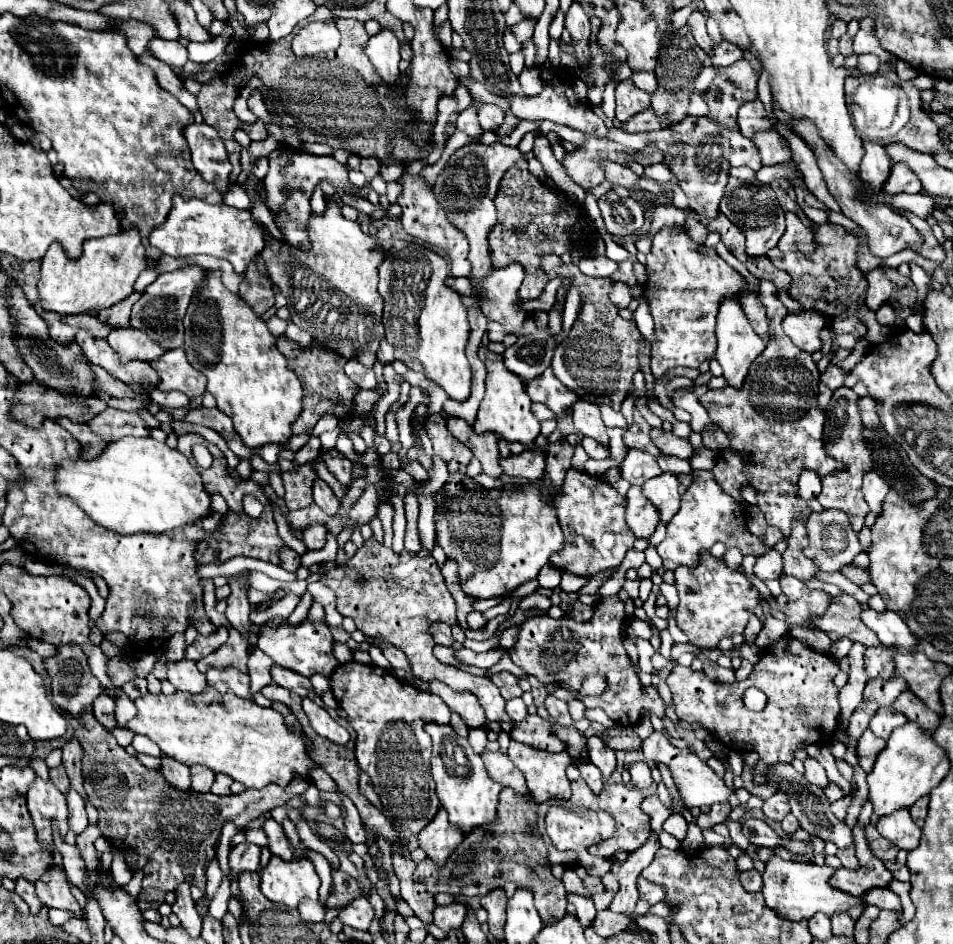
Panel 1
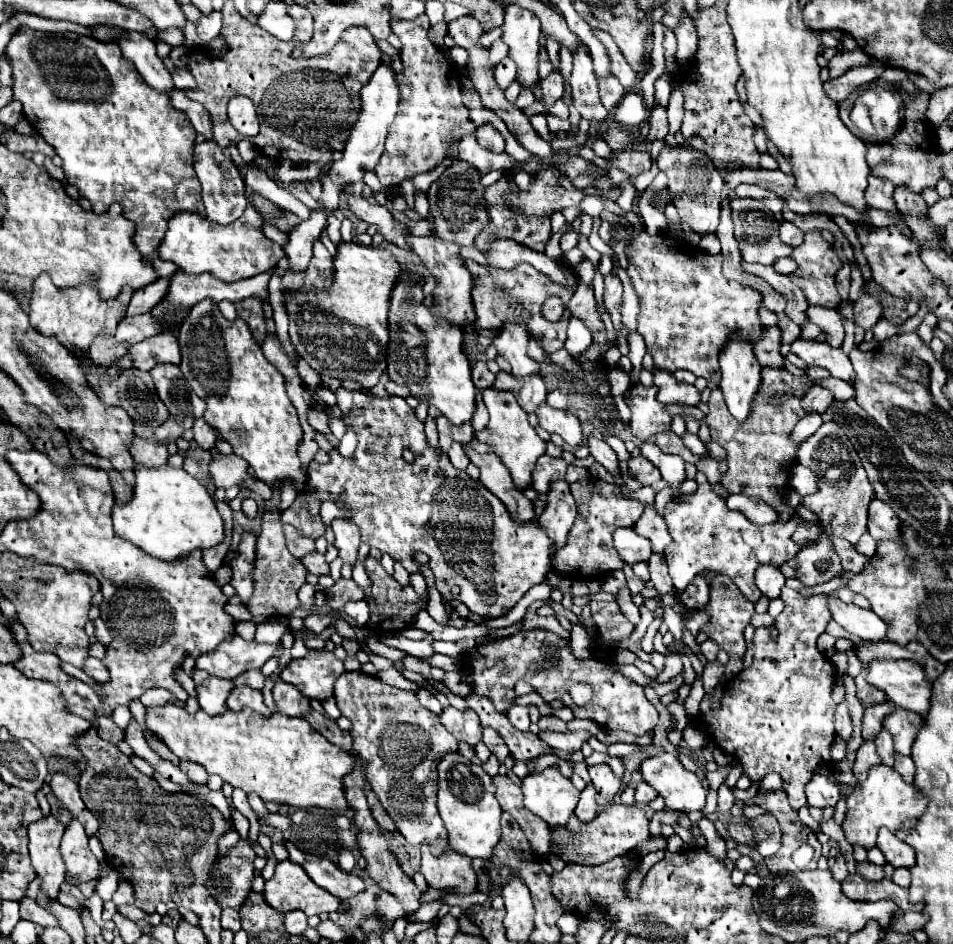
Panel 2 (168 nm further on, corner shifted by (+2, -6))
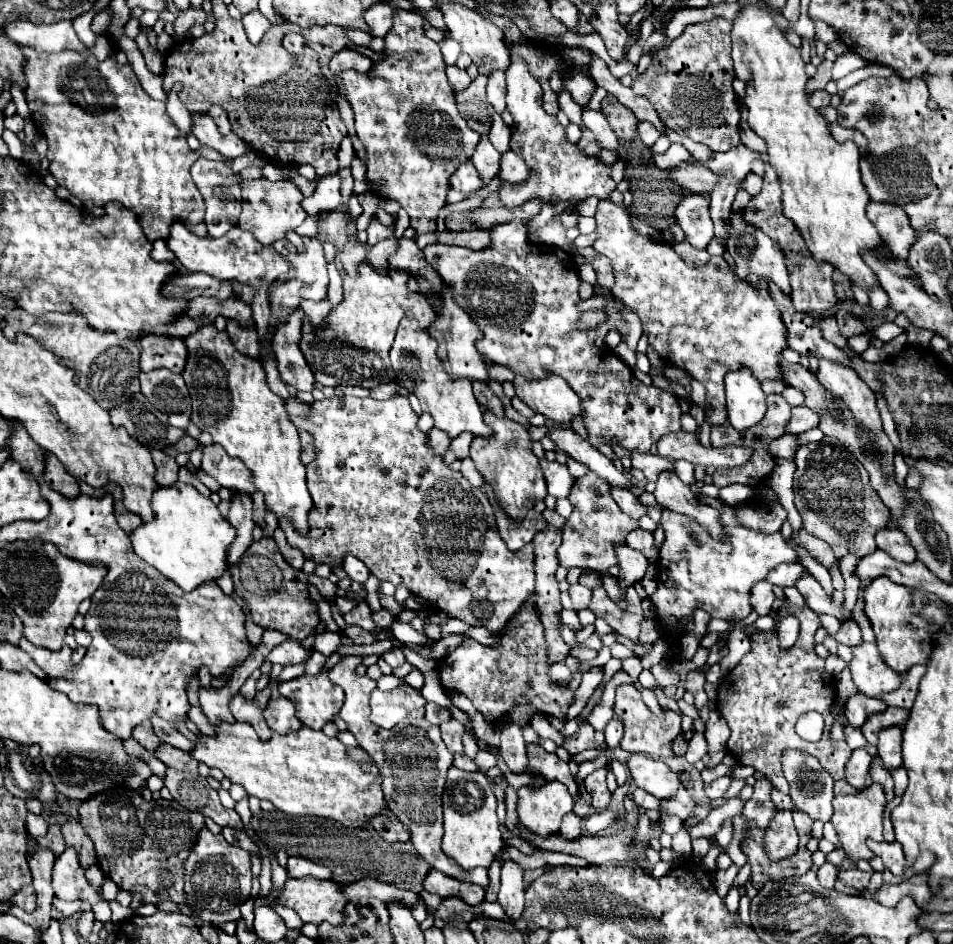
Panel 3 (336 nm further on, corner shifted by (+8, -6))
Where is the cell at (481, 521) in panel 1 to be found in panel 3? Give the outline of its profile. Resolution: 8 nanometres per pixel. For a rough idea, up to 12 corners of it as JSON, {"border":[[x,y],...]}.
{"border":[[289,397],[315,563],[499,633],[535,591],[407,397]]}

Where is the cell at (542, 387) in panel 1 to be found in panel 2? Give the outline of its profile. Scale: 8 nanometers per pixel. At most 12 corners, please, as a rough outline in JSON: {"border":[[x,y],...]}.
{"border":[[543,405],[535,411],[547,433],[567,445],[585,441],[579,419],[571,411]]}

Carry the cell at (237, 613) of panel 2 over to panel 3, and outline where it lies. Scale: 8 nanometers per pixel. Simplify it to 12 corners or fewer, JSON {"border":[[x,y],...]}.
{"border":[[251,617],[245,619],[247,639],[251,645],[261,641],[263,627],[255,625]]}

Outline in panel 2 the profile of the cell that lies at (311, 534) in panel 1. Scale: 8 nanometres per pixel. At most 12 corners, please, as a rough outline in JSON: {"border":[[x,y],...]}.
{"border":[[313,553],[303,565],[313,575],[329,575],[325,555]]}

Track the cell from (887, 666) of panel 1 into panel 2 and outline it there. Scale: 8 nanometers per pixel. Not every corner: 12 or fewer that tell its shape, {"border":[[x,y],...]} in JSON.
{"border":[[867,669],[855,677],[857,697],[863,707],[883,703],[885,693],[873,689],[865,677]]}

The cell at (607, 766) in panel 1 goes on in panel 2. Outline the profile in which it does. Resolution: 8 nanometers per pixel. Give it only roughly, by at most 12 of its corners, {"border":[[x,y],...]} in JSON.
{"border":[[605,763],[589,767],[599,805],[609,805],[621,781]]}

